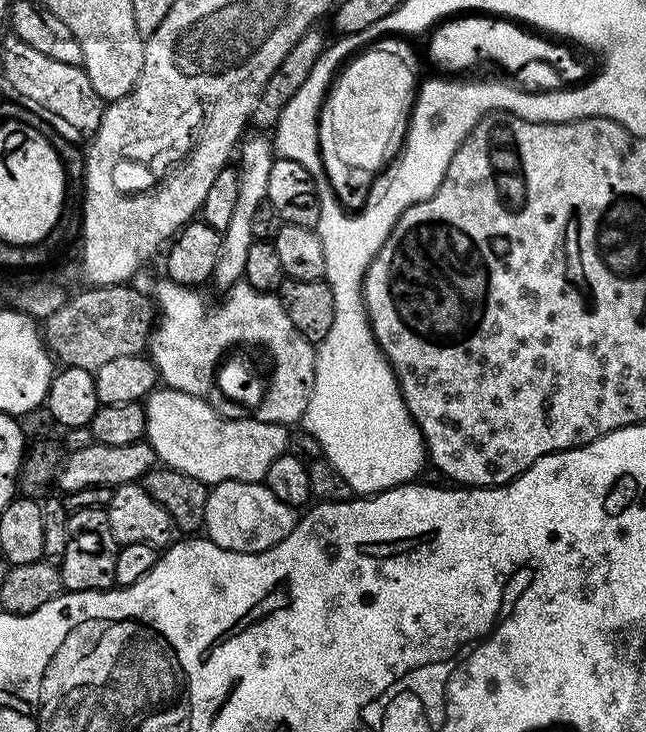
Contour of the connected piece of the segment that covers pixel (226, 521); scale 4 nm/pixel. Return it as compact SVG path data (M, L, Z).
M227 480L211 485L203 531L207 539L213 540L222 550L261 552L282 542L282 538L294 530L297 519L297 509L274 498L272 491L262 482L251 484L241 480Z

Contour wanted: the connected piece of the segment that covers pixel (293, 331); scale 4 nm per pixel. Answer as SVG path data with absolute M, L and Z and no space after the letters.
M161 278L156 284L154 304L158 309L158 323L153 327L150 337L151 347L172 348L168 352L168 372L176 380L209 380L215 381L217 369L220 367L227 348L235 344L257 344L268 351L272 359L272 377L267 378L264 396L258 407L259 419L271 424L296 426L306 414L306 406L310 406L310 394L314 390L314 374L316 373L316 348L313 341L308 340L290 322L290 314L280 304L279 295L270 292L259 292L248 284L237 282L230 288L224 301L217 308L208 308L204 301L203 291L188 288L184 284L176 284L173 280Z

